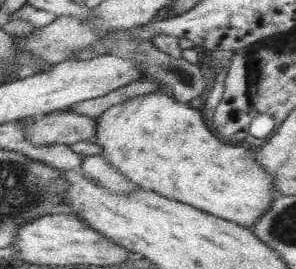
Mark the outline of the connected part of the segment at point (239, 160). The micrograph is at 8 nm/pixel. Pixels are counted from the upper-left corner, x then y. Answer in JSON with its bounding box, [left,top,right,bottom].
[94,93,276,228]

